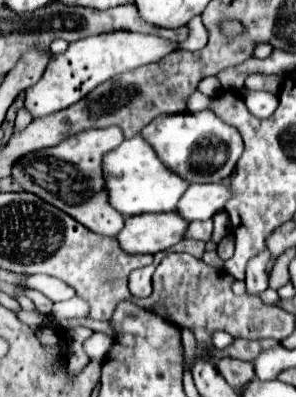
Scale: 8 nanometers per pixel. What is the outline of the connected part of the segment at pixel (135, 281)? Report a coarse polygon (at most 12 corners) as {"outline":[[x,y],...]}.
{"outline":[[172,249],[154,255],[152,265],[130,273],[130,293],[148,297],[152,293],[150,277],[162,257]]}

